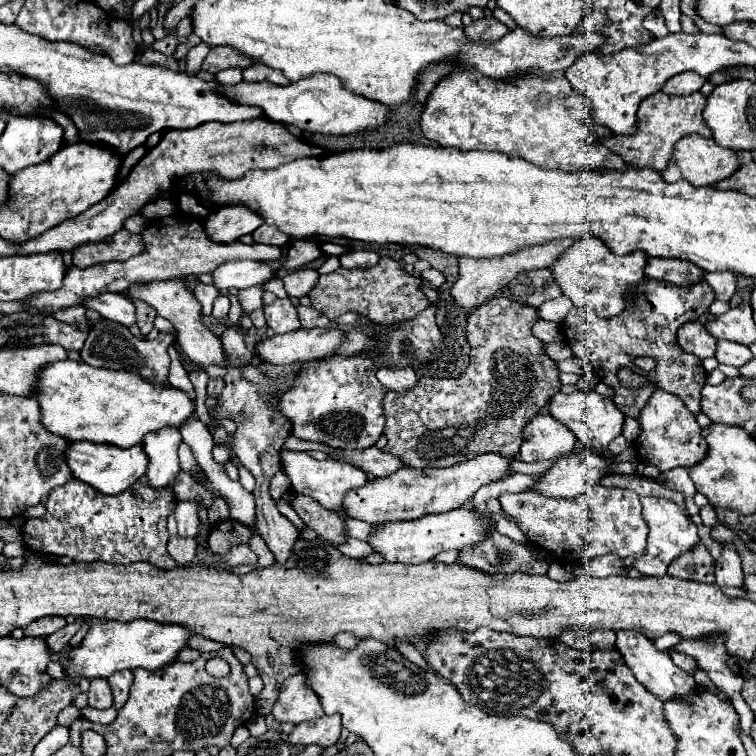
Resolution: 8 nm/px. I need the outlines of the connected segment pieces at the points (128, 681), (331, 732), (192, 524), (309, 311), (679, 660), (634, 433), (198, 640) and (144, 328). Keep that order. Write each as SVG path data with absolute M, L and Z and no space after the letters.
M130 670L114 672L108 678L108 682L110 682L110 688L112 688L112 696L114 696L114 708L120 710L126 704L126 698L128 698L128 692L130 692L130 686L132 686L132 672Z
M322 716L316 720L308 720L302 724L296 724L294 730L290 732L290 742L298 746L308 746L308 744L320 744L320 746L332 746L340 738L340 716Z
M178 500L176 502L174 518L178 522L178 536L182 536L182 538L194 538L198 534L198 520L200 518L198 518L194 502Z
M300 306L297 307L298 317L302 322L302 328L328 328L330 326L330 320L326 316L322 316L322 312L316 310L312 306Z
M670 652L670 656L672 656L672 660L674 660L674 664L678 664L682 670L686 670L686 672L694 672L696 670L696 662L694 662L694 658L690 658L688 654L678 654L678 652Z
M626 418L622 434L634 442L634 440L638 438L638 434L640 434L640 424L638 424L638 420L636 420L636 418Z
M194 636L194 638L190 638L188 646L190 646L190 648L196 648L196 650L200 650L200 652L220 652L222 648L226 648L226 644L208 640L208 638L204 638L204 636Z
M122 292L122 296L126 296L128 300L132 300L132 304L136 306L136 316L138 316L138 328L140 328L140 332L142 332L142 336L146 336L150 330L152 330L152 324L154 324L154 318L156 318L156 310L150 306L150 304L146 304L146 302L142 302L142 300L138 300L138 298L132 298L132 296L128 296L126 292Z

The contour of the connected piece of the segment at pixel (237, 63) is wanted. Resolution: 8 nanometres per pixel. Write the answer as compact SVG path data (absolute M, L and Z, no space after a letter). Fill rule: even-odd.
M220 46L220 48L210 50L210 54L204 58L202 70L218 74L226 68L248 68L254 64L256 64L256 60L252 60L250 56L242 56L242 52L238 52L236 48Z

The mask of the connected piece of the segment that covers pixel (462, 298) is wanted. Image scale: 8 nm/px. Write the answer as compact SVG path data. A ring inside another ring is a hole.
M560 238L548 244L534 244L534 246L524 246L518 252L512 254L504 254L504 256L496 256L496 258L460 258L460 274L456 284L452 286L452 296L456 300L458 306L462 308L476 308L482 302L486 302L488 298L492 298L502 286L506 286L510 280L514 280L518 274L528 272L528 270L536 270L536 268L546 268L550 264L554 264L558 260L558 256L562 256L576 240L572 238Z

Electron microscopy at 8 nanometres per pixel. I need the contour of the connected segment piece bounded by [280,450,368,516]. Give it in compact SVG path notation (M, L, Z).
M282 450L280 452L280 458L282 458L282 470L288 474L290 482L292 482L292 490L298 492L298 494L306 494L314 500L318 500L324 508L332 510L332 512L338 512L338 514L346 514L346 508L344 508L344 496L354 490L354 488L360 488L368 482L368 476L350 466L350 464L344 464L344 462L338 462L338 460L324 460L324 462L318 462L314 458L310 458L306 452L292 452L292 450Z

